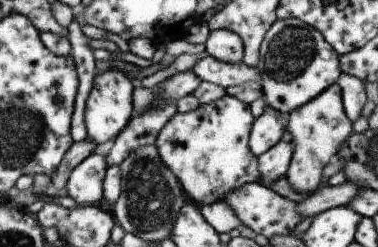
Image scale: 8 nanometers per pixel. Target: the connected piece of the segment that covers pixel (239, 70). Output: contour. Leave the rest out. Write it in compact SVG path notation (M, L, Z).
M208 54L205 57L202 55L192 70L202 82L214 83L224 88L242 85L247 81L260 81L258 67L250 67L243 61L235 64L223 62Z

